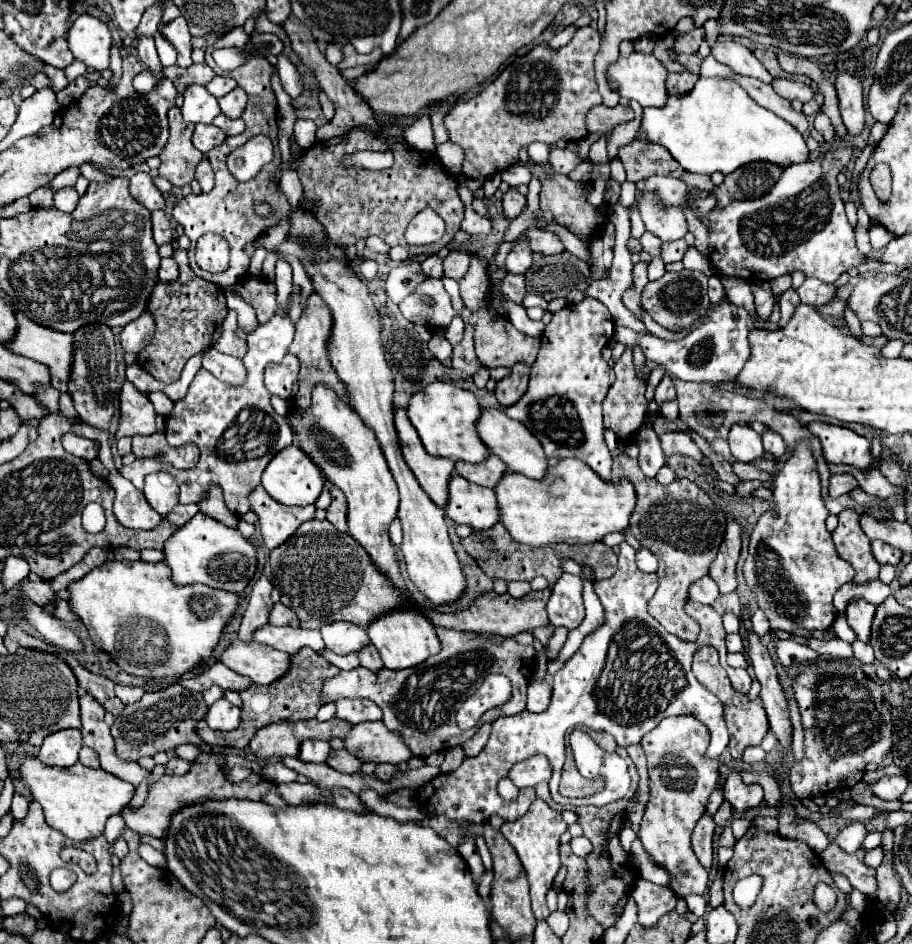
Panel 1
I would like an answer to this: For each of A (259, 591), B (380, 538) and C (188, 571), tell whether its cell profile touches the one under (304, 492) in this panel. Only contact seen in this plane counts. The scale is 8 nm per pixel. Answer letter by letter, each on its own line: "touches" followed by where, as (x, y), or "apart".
A: apart
B: touches (308, 456)
C: apart

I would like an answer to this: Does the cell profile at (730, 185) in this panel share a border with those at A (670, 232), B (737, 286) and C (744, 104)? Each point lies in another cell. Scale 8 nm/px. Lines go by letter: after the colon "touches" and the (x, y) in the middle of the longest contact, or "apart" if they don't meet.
A: apart
B: apart
C: touches (753, 161)

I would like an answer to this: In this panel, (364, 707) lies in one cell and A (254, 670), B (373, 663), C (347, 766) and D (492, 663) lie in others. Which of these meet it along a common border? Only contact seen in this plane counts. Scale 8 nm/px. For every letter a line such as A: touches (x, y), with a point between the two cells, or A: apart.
A: apart
B: apart
C: apart
D: touches (366, 699)

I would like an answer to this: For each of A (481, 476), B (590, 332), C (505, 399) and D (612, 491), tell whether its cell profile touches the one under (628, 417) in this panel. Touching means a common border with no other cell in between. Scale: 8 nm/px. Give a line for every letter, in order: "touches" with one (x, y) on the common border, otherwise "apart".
A: apart
B: touches (602, 408)
C: apart
D: apart

